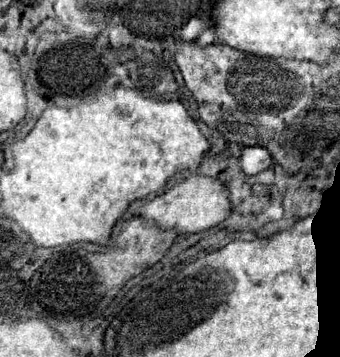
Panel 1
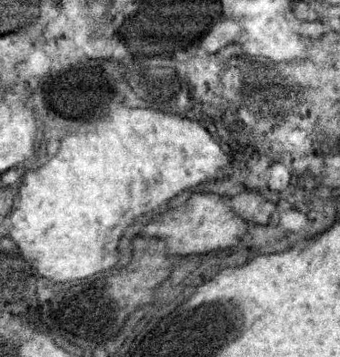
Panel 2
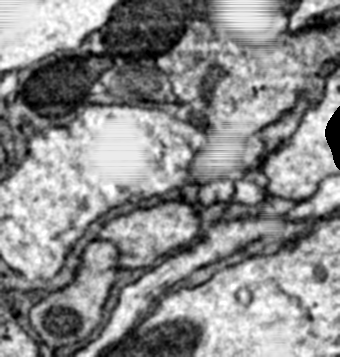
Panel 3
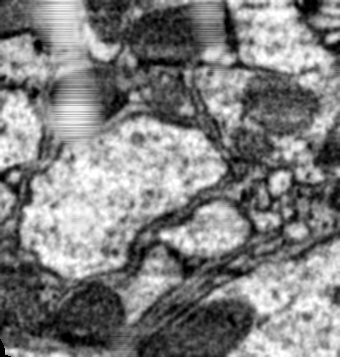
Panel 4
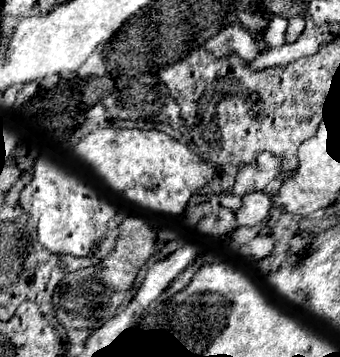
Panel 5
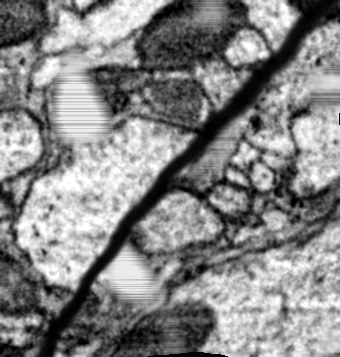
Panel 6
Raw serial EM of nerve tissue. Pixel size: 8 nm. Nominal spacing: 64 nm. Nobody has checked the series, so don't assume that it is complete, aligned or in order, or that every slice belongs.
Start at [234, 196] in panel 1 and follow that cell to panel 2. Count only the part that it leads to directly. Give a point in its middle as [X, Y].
[260, 173]

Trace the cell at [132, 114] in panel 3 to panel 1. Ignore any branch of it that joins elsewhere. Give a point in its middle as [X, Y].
[80, 168]

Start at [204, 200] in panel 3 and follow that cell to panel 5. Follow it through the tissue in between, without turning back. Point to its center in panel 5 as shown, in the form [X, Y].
[221, 223]

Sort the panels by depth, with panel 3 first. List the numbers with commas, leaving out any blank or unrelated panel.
3, 5, 6, 2, 4, 1

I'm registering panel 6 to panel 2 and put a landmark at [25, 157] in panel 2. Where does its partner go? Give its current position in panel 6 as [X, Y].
[37, 165]

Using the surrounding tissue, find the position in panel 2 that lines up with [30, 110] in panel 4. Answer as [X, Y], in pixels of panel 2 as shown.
[27, 109]

